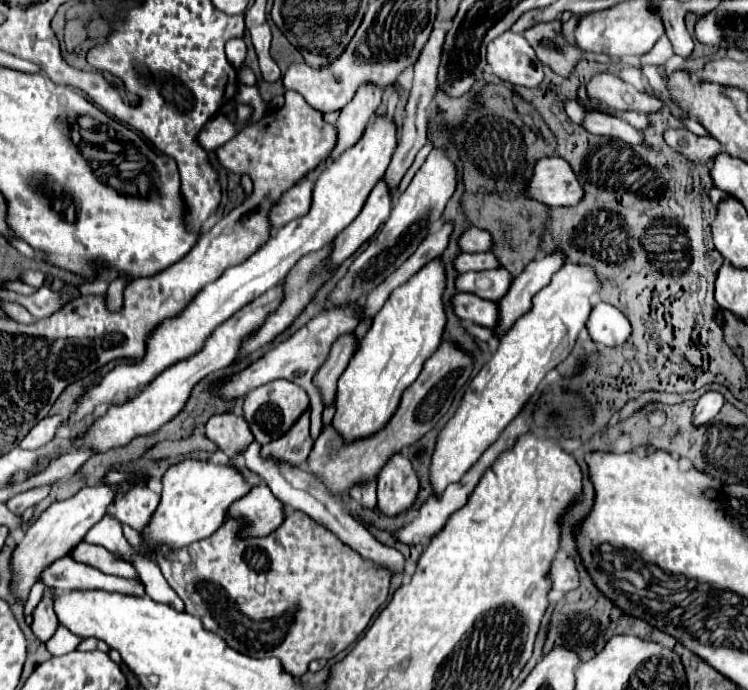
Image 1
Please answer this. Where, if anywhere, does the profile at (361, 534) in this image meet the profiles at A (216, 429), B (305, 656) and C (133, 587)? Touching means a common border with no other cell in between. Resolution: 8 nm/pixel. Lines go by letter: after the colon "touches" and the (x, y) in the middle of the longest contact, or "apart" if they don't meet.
A: touches (247, 446)
B: touches (341, 540)
C: apart

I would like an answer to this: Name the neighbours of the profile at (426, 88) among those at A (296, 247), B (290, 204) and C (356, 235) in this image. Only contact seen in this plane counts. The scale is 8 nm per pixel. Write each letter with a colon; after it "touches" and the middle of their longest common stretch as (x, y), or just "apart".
A: touches (393, 153)
B: apart
C: touches (388, 185)

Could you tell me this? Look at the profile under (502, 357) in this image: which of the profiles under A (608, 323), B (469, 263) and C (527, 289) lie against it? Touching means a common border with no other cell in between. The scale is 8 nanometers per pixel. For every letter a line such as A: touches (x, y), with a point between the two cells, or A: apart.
A: touches (589, 313)
B: apart
C: touches (537, 292)

